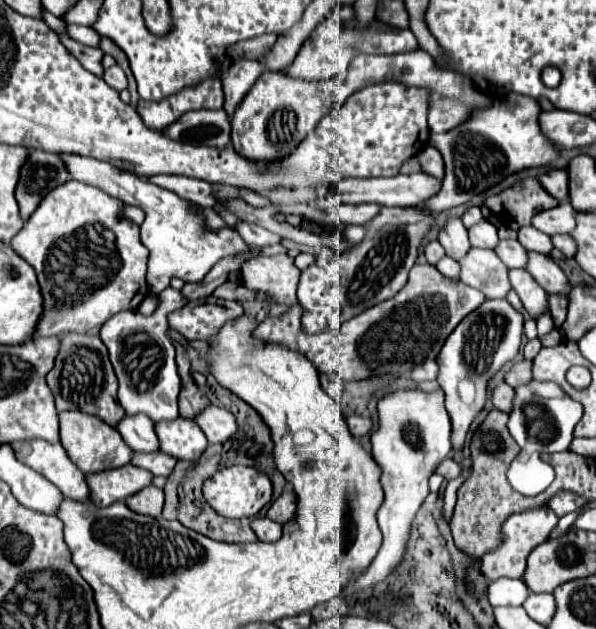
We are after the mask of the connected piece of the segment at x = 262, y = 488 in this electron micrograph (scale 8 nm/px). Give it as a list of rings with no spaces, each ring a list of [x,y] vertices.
[[[224,467],[214,477],[210,477],[204,485],[206,501],[224,517],[230,519],[242,519],[242,517],[256,517],[264,505],[272,499],[272,483],[266,477],[266,473],[256,471],[252,467]]]

